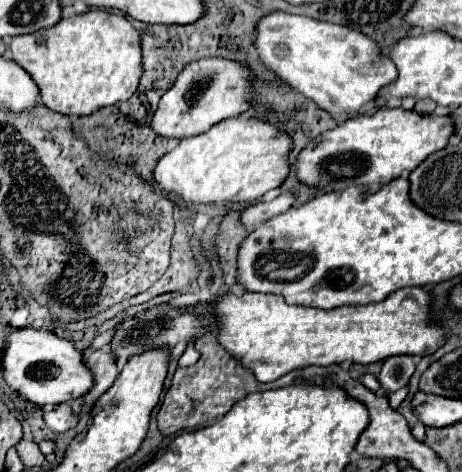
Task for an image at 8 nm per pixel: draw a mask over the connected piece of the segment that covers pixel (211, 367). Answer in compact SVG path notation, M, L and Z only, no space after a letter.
M201 336L195 348L201 354L199 360L193 366L177 368L173 376L173 386L167 392L157 414L159 430L163 436L211 424L213 420L217 420L217 416L225 416L231 406L245 398L249 392L263 390L263 384L255 380L253 372L249 372L249 368L241 368L241 364L237 364L237 360L233 360L229 352L225 352L225 348L221 348L217 340L213 340L213 336Z

